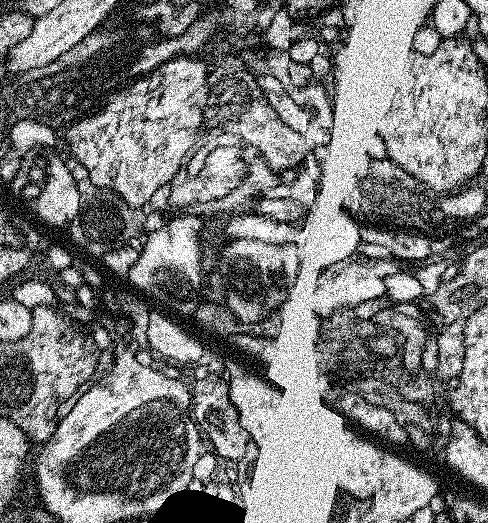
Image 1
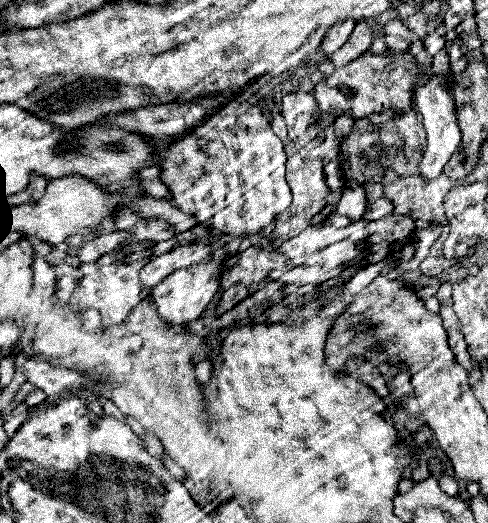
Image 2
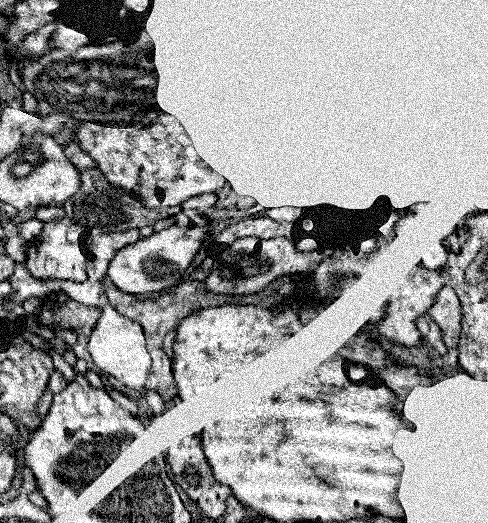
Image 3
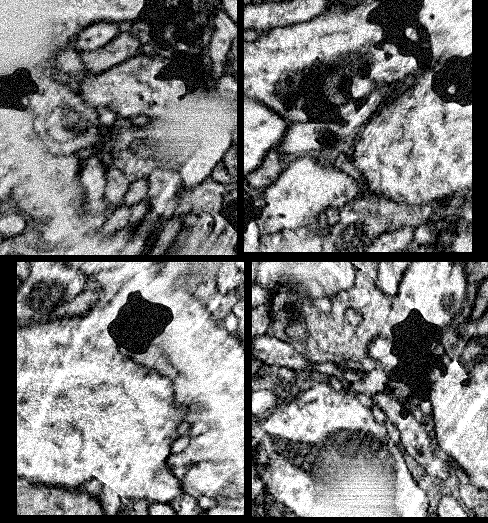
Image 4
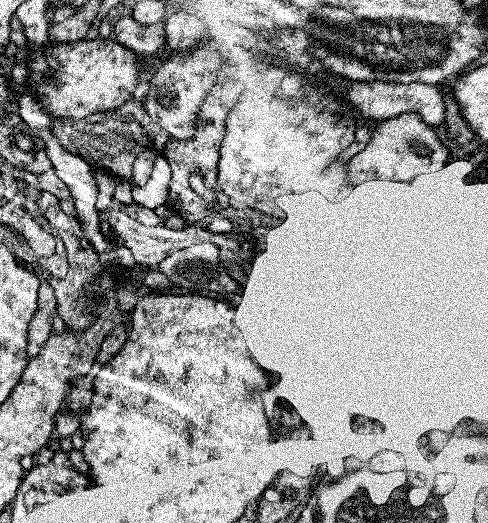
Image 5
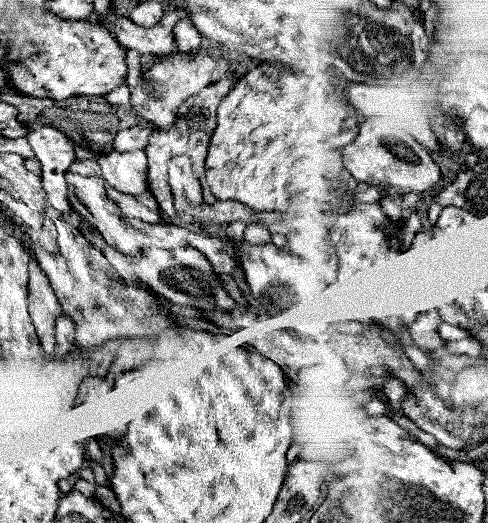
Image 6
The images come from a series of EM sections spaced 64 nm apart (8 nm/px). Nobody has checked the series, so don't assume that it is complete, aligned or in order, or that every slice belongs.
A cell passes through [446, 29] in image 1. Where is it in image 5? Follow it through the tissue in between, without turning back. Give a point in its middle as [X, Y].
[32, 13]

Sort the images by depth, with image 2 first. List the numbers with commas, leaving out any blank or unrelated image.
2, 4, 5, 6, 3, 1

